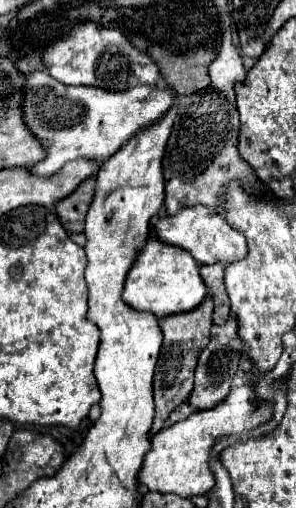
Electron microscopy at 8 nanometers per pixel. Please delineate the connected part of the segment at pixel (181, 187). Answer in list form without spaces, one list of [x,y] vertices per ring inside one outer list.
[[[223,35],[219,55],[209,65],[209,87],[187,97],[179,97],[179,115],[163,157],[165,209],[169,215],[193,205],[205,205],[217,213],[223,213],[219,209],[219,195],[223,191],[223,183],[229,179],[241,179],[247,189],[263,189],[263,183],[255,177],[255,173],[251,173],[249,165],[245,165],[237,153],[239,113],[233,85],[243,81],[245,73],[241,55],[231,43],[231,35]]]

